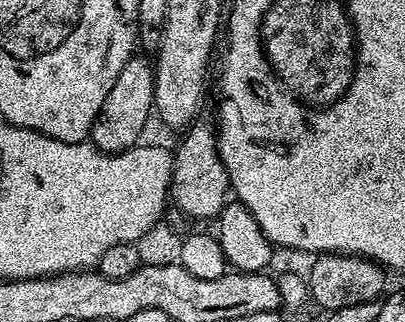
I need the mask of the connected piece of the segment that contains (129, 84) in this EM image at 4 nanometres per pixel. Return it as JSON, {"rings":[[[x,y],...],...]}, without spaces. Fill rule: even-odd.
{"rings":[[[133,55],[127,60],[127,66],[117,75],[113,91],[105,99],[101,111],[91,128],[90,144],[97,146],[103,153],[118,155],[140,144],[143,128],[147,120],[153,117],[155,107],[155,67],[150,60]]]}

